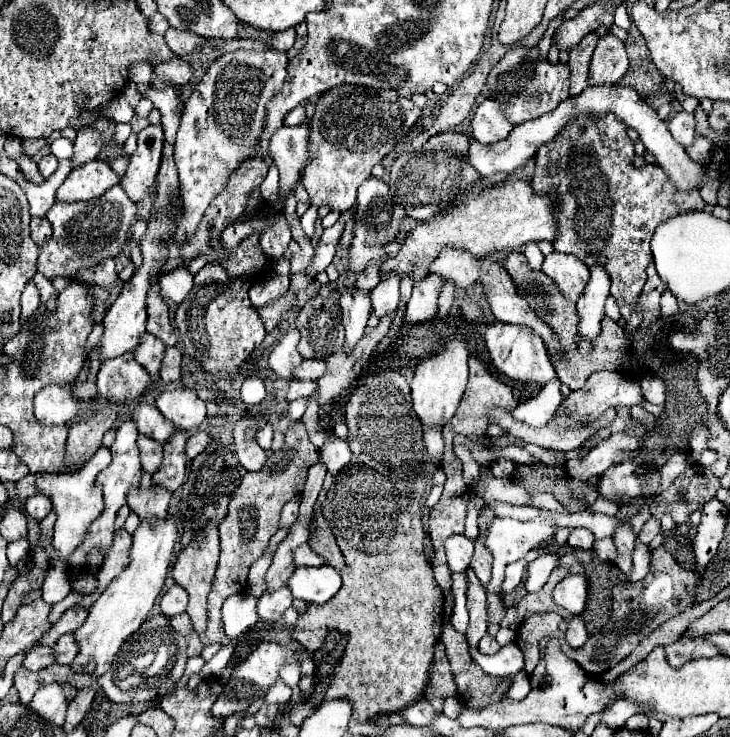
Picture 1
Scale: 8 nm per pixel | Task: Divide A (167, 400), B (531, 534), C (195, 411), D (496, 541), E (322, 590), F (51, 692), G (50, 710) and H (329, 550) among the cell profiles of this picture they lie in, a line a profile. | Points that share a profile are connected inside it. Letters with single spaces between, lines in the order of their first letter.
A C
B D
E
F G
H

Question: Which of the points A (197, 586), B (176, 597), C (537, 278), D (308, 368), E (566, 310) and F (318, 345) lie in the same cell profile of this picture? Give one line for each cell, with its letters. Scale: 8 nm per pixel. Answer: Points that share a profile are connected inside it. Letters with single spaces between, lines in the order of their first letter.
A
B
C E
D
F

